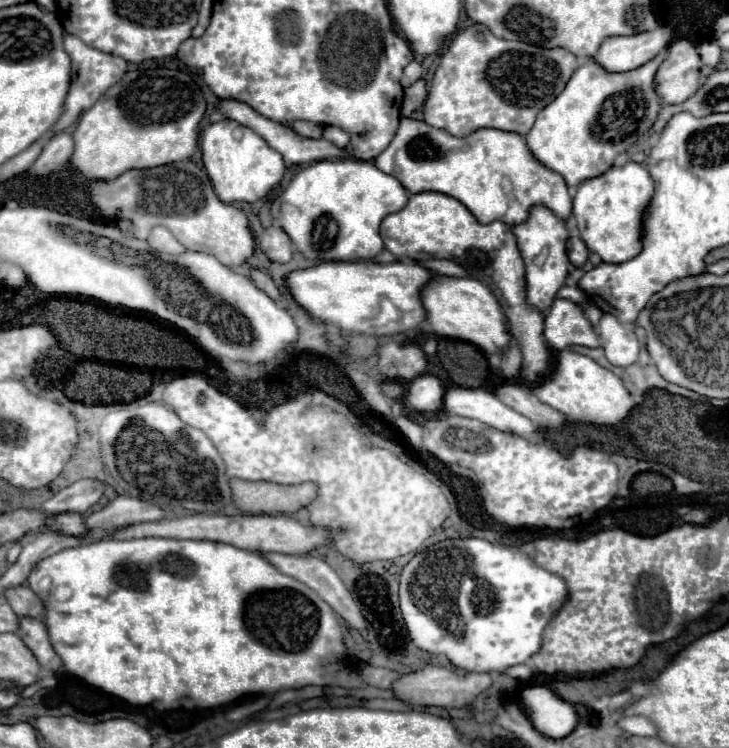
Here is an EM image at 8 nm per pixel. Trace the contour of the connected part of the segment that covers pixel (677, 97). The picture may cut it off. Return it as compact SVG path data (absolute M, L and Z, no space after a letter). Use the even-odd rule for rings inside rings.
M677 40L669 46L665 62L657 70L657 94L667 104L681 104L703 84L703 62L693 42Z

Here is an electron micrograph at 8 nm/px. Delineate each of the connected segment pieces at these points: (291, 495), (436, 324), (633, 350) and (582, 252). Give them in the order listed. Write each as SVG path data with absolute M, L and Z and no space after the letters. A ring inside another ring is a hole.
M231 478L229 486L235 506L245 514L293 514L317 496L317 486L311 482L281 486L273 482L249 482Z
M435 274L431 280L421 288L421 304L425 308L425 325L429 326L435 334L447 338L467 340L479 346L485 354L505 352L509 344L509 332L503 324L503 312L491 290L477 278L463 276L441 276Z
M603 314L597 332L605 356L613 366L629 366L637 362L639 342L633 332L633 326L621 324L613 314Z
M573 236L567 242L567 254L569 254L569 260L571 260L573 266L583 266L587 262L589 250L587 250L585 242L579 236Z

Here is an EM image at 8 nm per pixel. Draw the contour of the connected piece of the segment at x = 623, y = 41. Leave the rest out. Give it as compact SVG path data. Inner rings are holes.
M661 24L655 30L631 34L631 36L613 36L601 44L597 52L597 62L605 66L605 70L635 70L645 62L653 60L663 48L669 46L675 28L669 24Z

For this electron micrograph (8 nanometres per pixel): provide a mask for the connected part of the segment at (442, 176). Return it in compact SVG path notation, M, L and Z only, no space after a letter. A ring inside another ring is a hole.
M401 118L391 144L375 158L375 166L385 174L395 176L411 194L433 190L433 192L443 192L447 196L457 198L471 210L471 214L481 224L491 224L493 220L501 220L509 226L521 224L529 216L529 208L533 204L543 204L551 208L559 218L571 216L571 196L567 192L567 184L563 176L543 166L531 154L529 146L525 144L525 138L515 132L503 132L497 128L481 128L465 138L455 138L447 134L445 130L425 124L423 120Z

